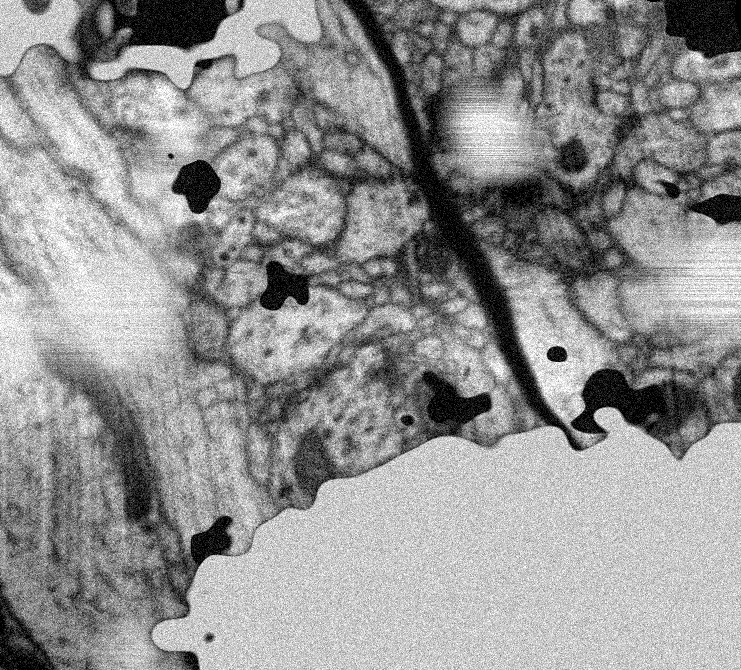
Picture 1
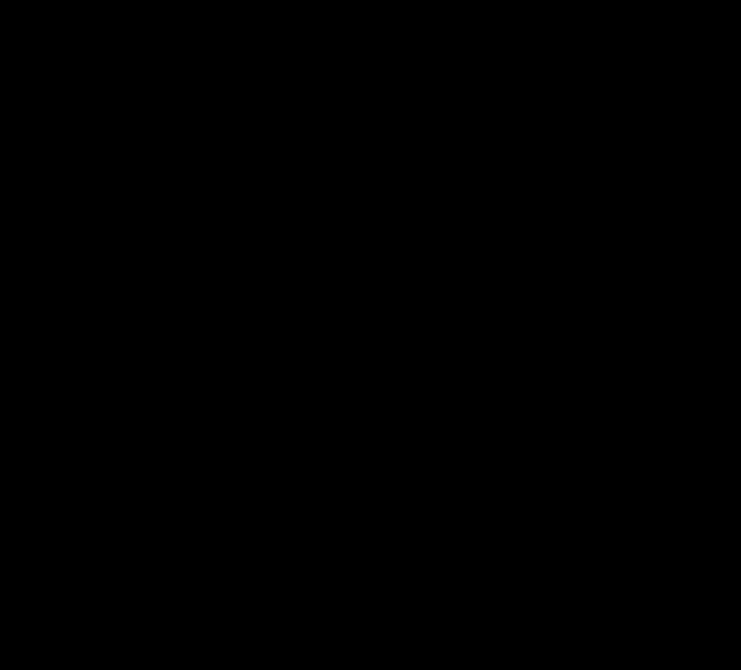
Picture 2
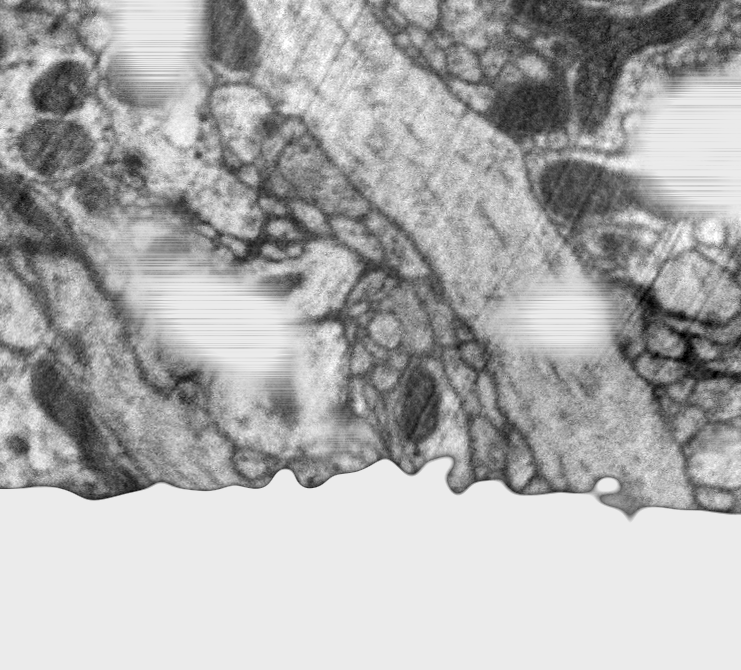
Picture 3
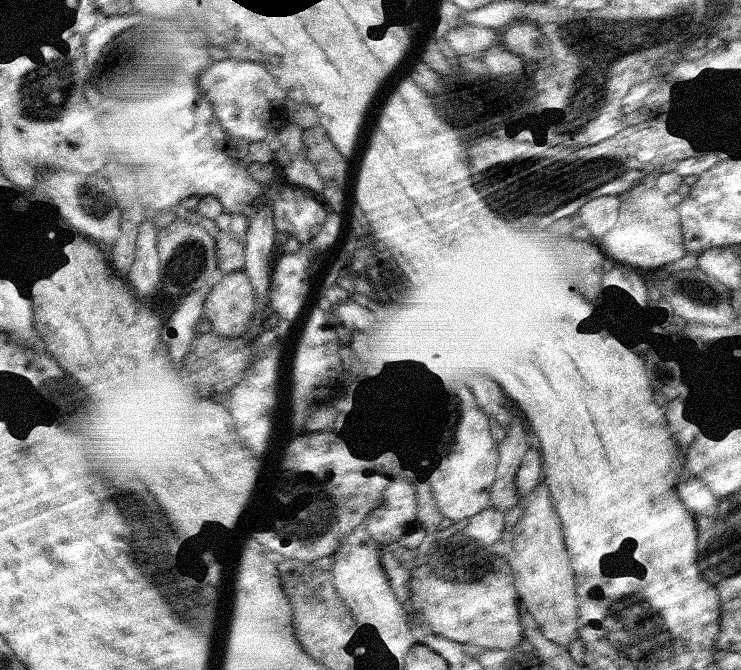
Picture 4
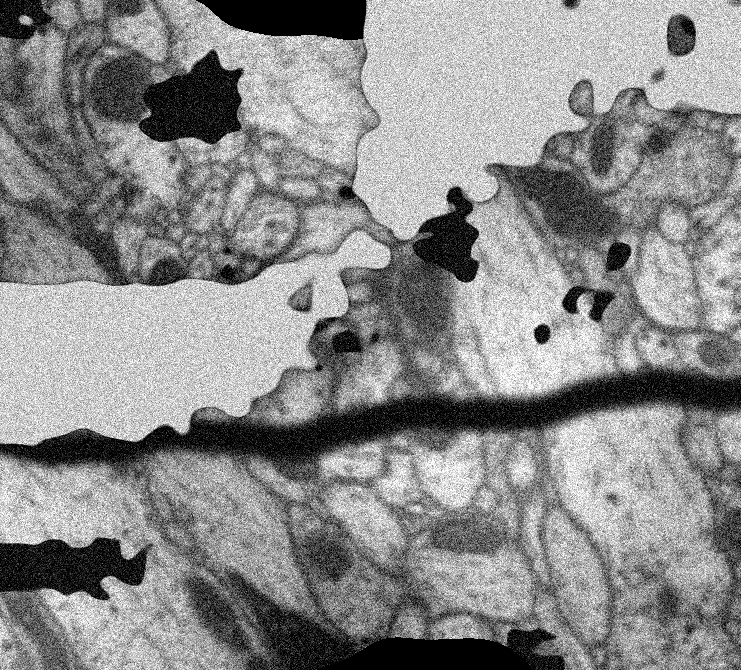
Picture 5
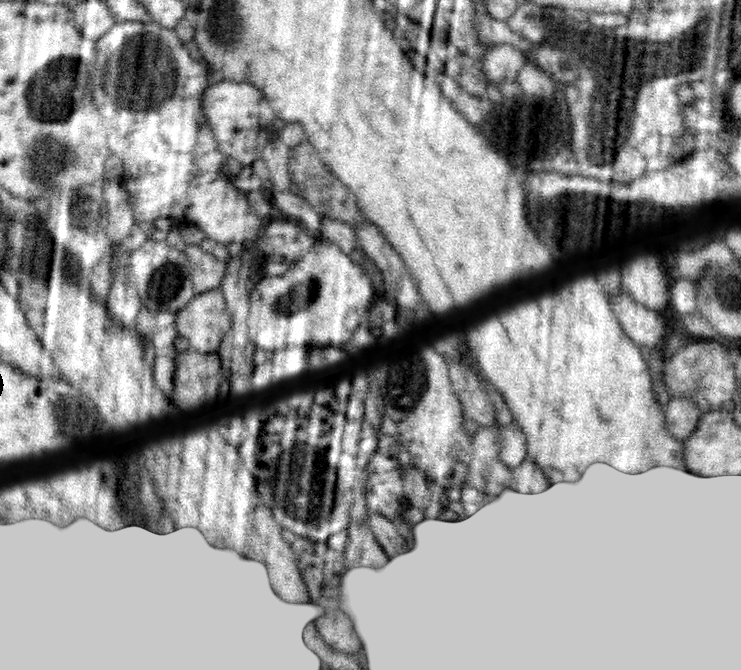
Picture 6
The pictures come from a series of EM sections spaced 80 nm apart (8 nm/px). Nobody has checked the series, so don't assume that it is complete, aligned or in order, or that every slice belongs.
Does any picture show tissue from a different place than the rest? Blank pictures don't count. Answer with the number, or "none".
none

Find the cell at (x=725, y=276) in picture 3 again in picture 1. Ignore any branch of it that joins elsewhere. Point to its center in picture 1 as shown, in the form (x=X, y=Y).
(x=651, y=230)

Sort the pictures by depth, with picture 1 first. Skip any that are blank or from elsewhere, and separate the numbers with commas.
1, 5, 4, 6, 3

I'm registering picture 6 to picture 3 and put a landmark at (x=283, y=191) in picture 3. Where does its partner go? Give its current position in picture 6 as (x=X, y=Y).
(x=284, y=196)

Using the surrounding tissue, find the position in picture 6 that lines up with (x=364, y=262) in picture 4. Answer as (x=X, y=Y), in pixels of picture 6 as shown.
(x=393, y=302)

